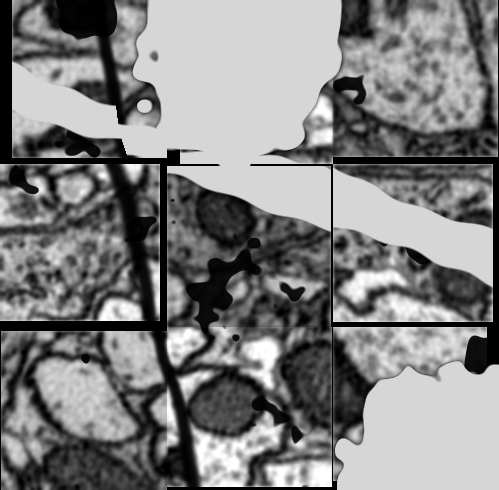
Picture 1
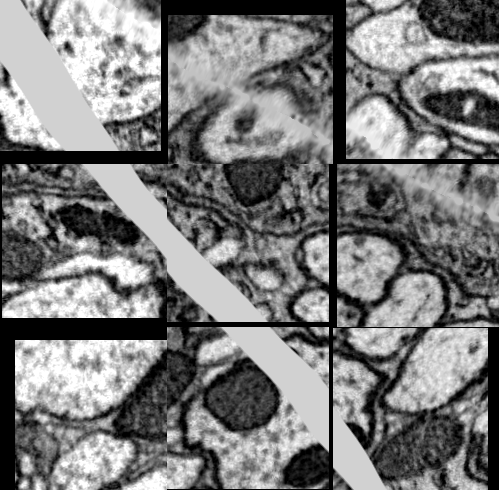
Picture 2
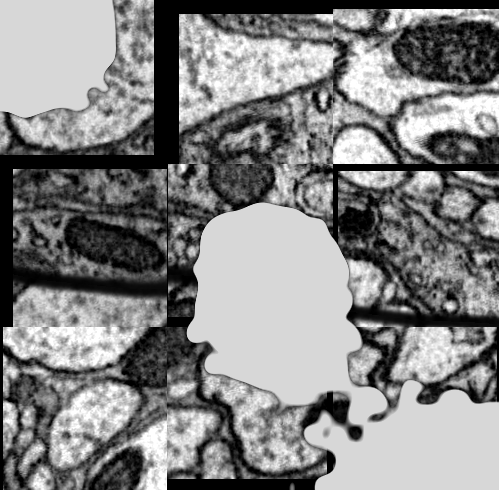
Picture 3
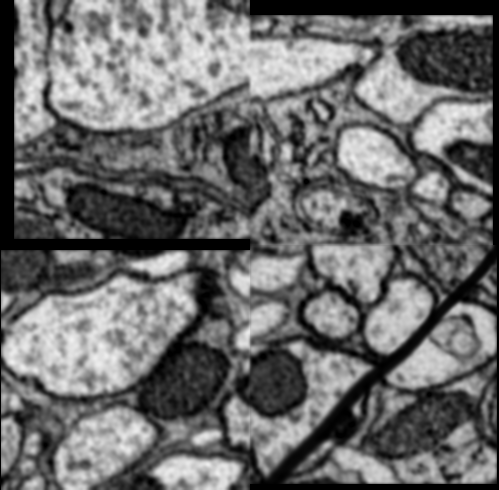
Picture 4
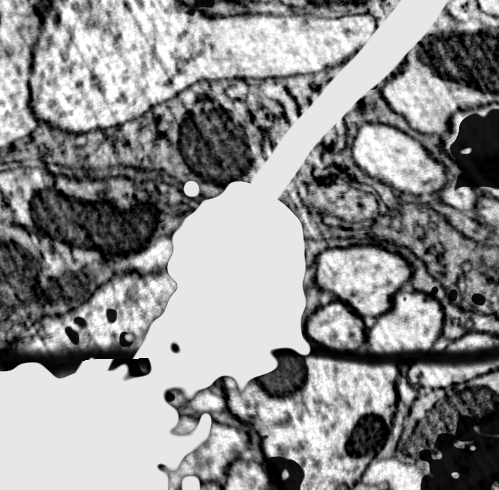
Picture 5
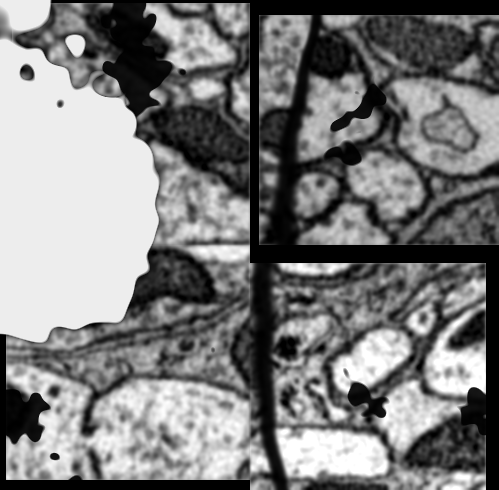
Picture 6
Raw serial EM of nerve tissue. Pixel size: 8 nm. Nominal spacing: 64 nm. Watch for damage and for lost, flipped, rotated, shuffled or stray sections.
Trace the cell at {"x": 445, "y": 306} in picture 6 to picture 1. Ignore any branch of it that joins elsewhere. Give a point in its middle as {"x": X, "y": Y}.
{"x": 71, "y": 188}

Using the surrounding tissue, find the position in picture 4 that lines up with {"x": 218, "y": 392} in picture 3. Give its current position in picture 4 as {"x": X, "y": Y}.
{"x": 237, "y": 443}

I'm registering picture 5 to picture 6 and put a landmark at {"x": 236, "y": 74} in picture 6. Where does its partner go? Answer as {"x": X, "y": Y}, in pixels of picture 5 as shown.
{"x": 245, "y": 417}

